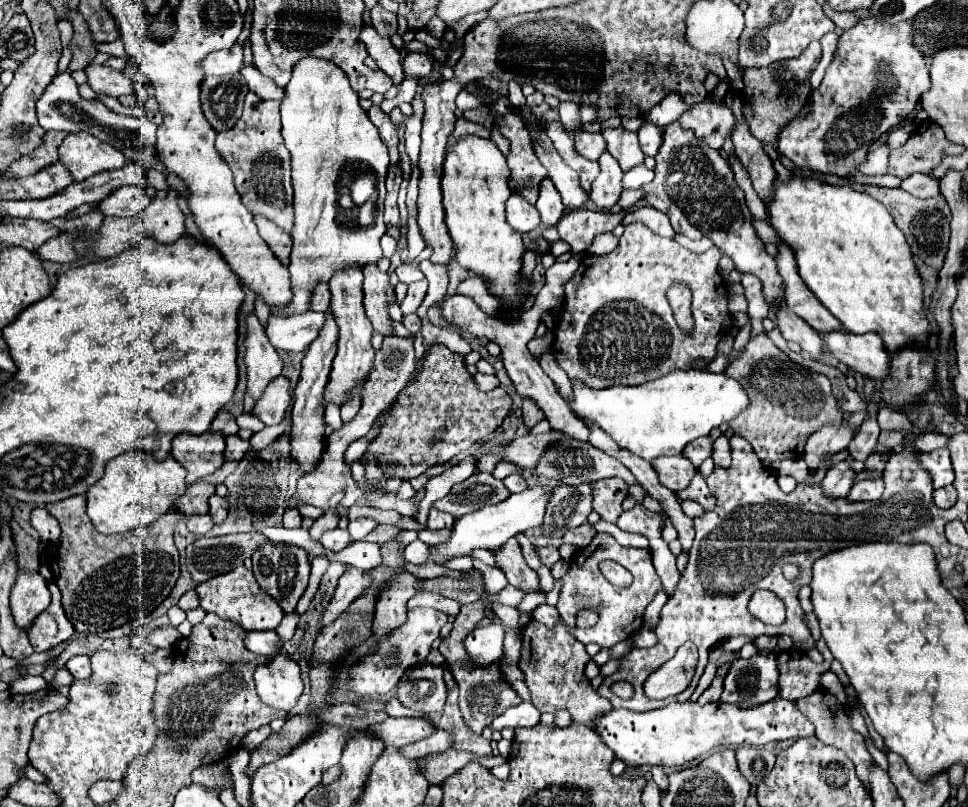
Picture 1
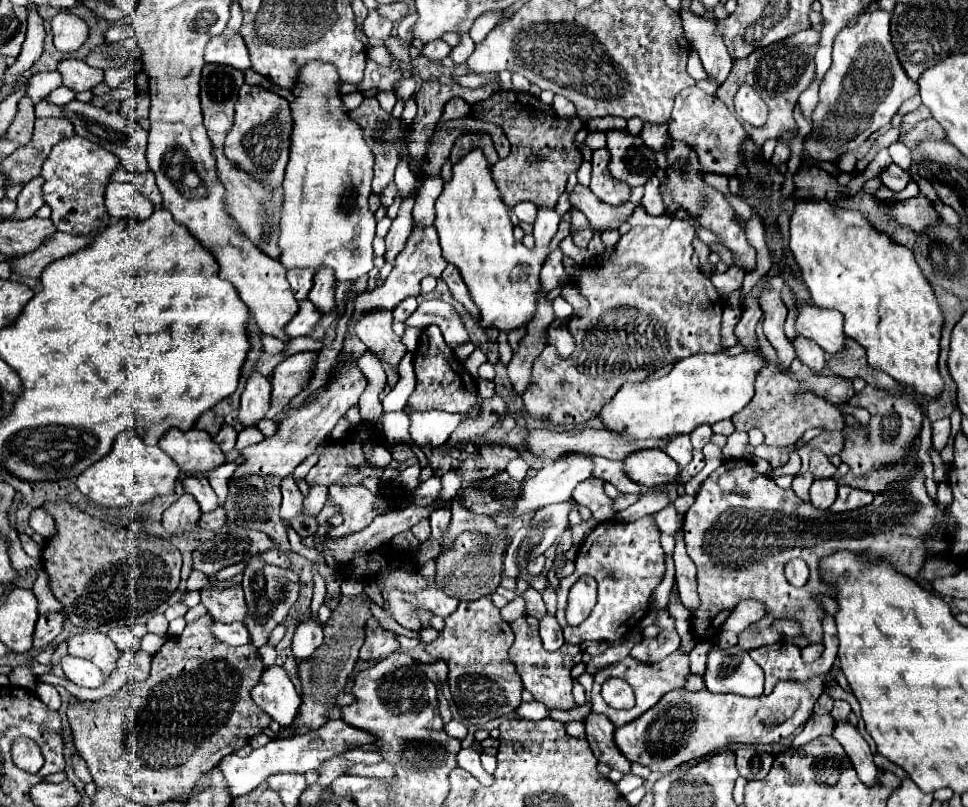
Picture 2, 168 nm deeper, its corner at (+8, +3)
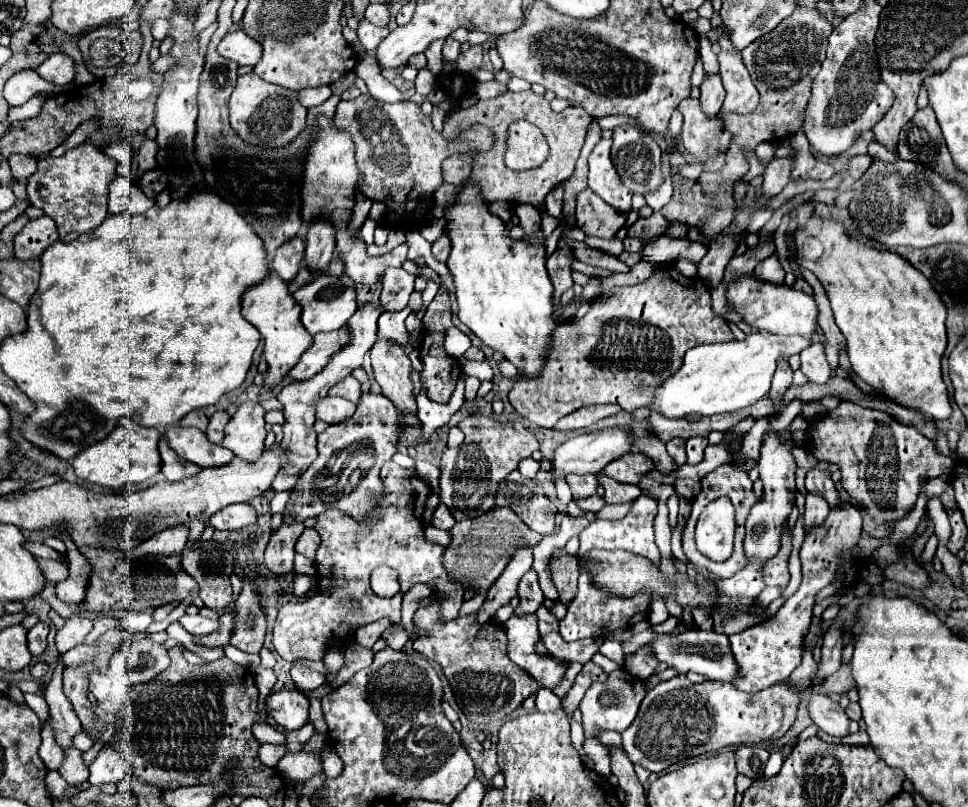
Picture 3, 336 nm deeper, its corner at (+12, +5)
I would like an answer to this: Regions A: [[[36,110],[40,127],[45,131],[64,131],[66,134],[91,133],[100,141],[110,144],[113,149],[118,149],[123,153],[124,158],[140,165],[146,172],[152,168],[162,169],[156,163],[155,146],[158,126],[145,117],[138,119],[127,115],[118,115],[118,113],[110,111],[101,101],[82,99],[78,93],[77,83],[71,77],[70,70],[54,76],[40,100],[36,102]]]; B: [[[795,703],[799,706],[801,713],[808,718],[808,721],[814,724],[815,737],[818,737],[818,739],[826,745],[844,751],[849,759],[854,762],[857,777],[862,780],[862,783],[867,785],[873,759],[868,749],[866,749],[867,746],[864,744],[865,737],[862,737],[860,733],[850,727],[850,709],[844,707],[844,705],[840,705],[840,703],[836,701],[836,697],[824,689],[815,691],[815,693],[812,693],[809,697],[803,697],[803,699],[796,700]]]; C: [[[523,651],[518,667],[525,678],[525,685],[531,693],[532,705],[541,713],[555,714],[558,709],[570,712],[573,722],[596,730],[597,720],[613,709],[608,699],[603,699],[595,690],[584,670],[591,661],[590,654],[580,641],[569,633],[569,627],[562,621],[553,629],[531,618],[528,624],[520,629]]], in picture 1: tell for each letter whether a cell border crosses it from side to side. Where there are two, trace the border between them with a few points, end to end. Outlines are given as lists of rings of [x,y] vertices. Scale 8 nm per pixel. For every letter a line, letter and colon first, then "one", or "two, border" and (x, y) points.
A: one
B: one
C: one

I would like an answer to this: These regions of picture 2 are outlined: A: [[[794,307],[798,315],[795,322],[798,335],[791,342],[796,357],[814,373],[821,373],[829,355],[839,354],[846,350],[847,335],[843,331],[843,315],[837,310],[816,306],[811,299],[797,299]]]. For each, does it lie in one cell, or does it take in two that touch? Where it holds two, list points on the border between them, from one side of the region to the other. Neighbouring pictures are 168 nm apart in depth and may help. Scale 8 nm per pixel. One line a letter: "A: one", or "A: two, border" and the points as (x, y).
A: two, border (798, 334), (809, 337), (828, 355)

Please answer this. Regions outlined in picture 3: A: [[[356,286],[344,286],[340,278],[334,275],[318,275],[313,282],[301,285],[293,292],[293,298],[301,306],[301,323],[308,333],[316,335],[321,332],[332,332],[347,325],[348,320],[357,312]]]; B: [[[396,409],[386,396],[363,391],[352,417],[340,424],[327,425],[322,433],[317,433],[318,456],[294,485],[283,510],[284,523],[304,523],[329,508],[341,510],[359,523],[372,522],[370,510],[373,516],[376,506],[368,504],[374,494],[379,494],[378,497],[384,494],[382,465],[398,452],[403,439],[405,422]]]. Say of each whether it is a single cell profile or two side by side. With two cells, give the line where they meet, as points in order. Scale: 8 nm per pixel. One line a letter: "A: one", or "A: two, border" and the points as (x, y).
A: one
B: one

